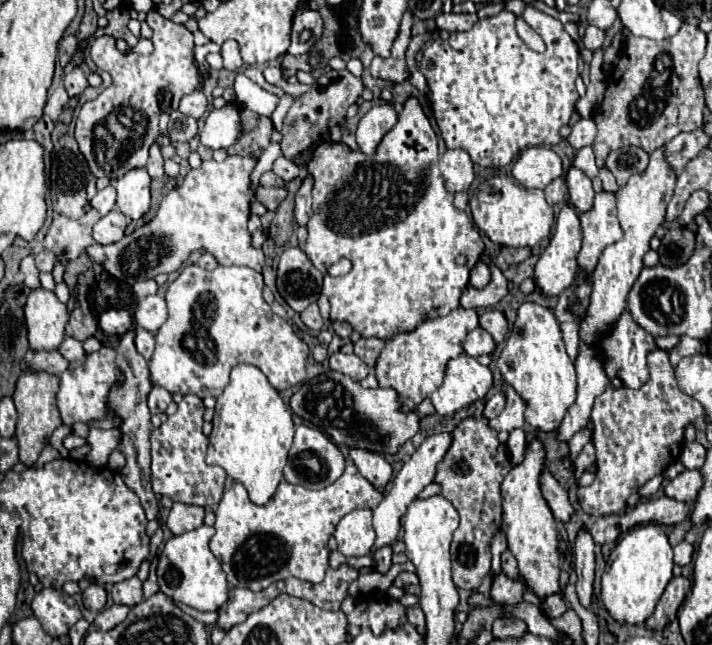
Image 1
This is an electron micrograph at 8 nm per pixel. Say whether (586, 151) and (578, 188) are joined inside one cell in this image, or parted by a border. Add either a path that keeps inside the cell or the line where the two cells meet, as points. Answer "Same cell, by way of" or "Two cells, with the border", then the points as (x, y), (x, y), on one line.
Two cells, with the border (574, 165), (583, 170), (583, 172), (587, 174), (589, 178), (592, 179)

